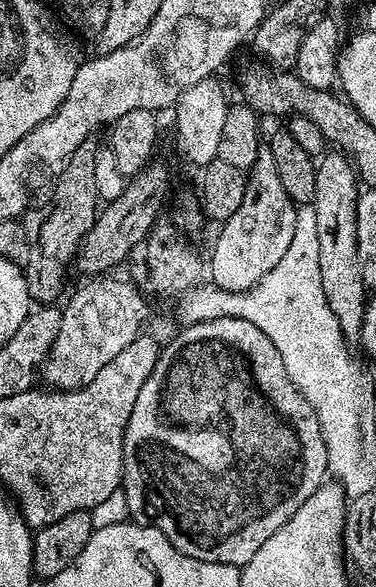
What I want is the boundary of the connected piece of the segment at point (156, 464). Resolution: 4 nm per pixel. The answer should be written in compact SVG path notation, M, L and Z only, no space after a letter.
M210 319L204 323L193 323L182 328L183 332L164 346L157 357L157 365L153 365L153 373L141 385L141 393L137 393L137 401L133 401L133 413L129 413L129 425L125 425L123 438L123 482L121 490L125 497L125 505L129 507L129 516L134 522L148 527L156 527L173 546L185 553L185 557L193 557L197 561L224 563L242 568L313 497L313 493L328 478L327 450L325 437L321 437L321 425L317 421L317 413L305 401L303 394L293 385L289 373L285 373L285 361L281 361L281 353L277 353L273 341L244 319Z

